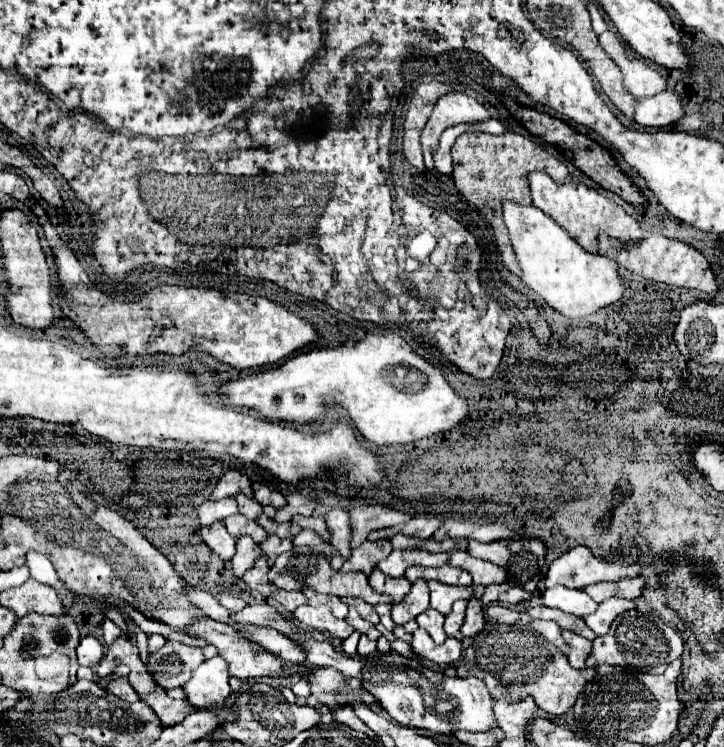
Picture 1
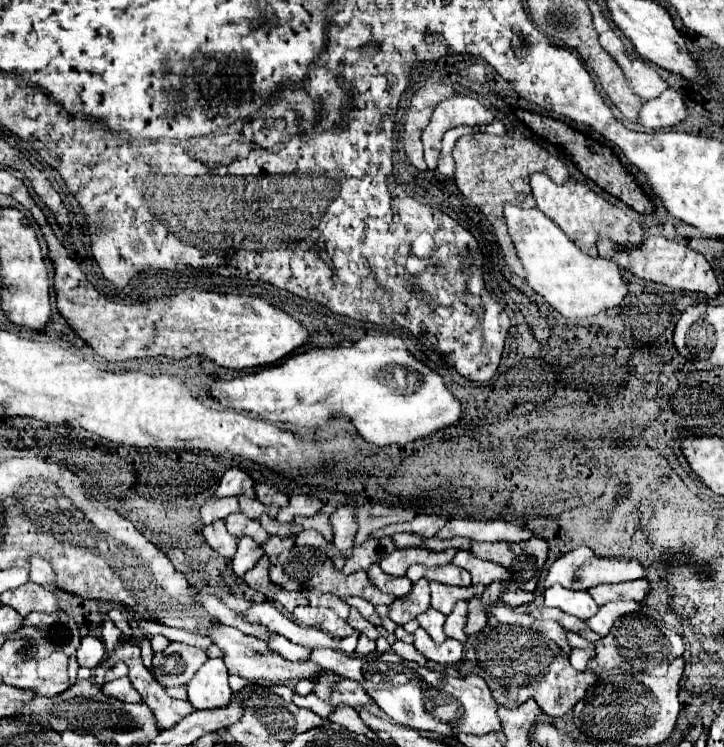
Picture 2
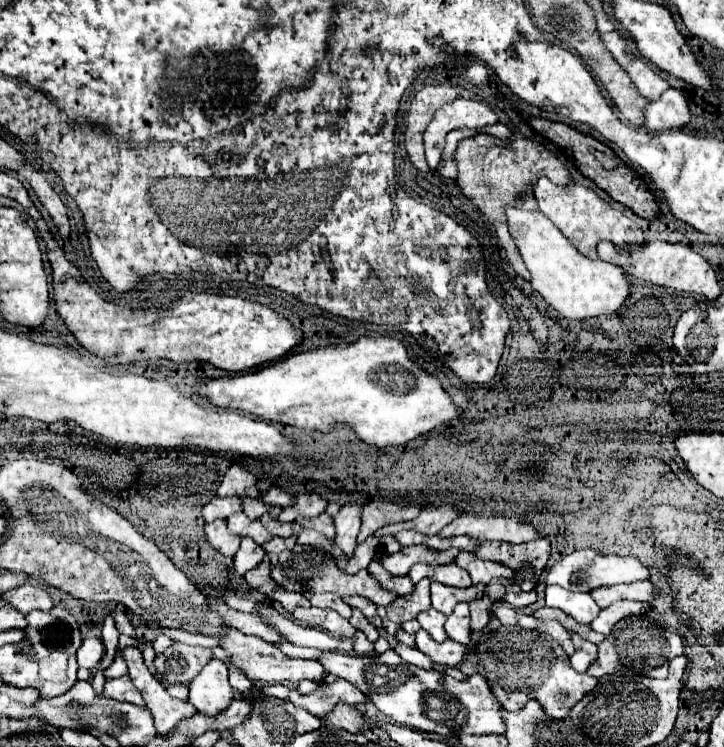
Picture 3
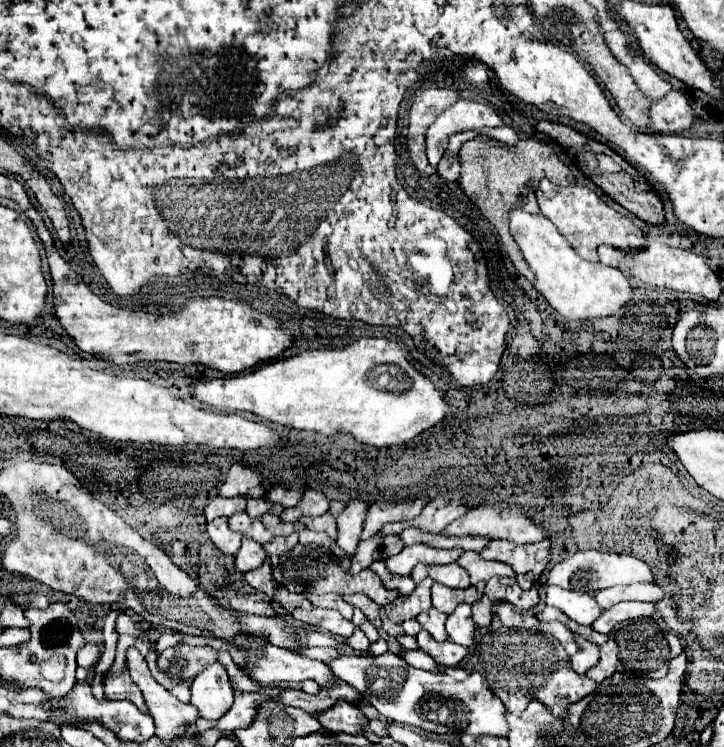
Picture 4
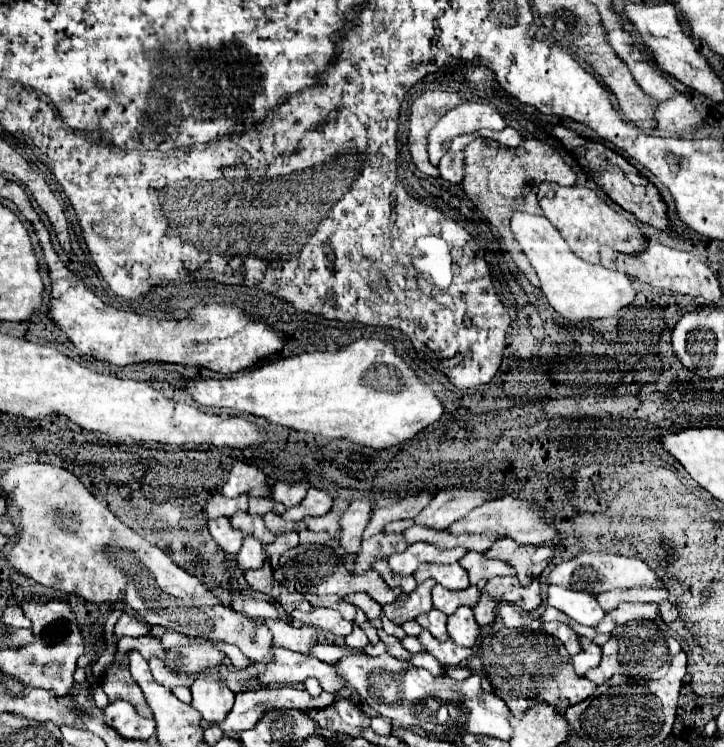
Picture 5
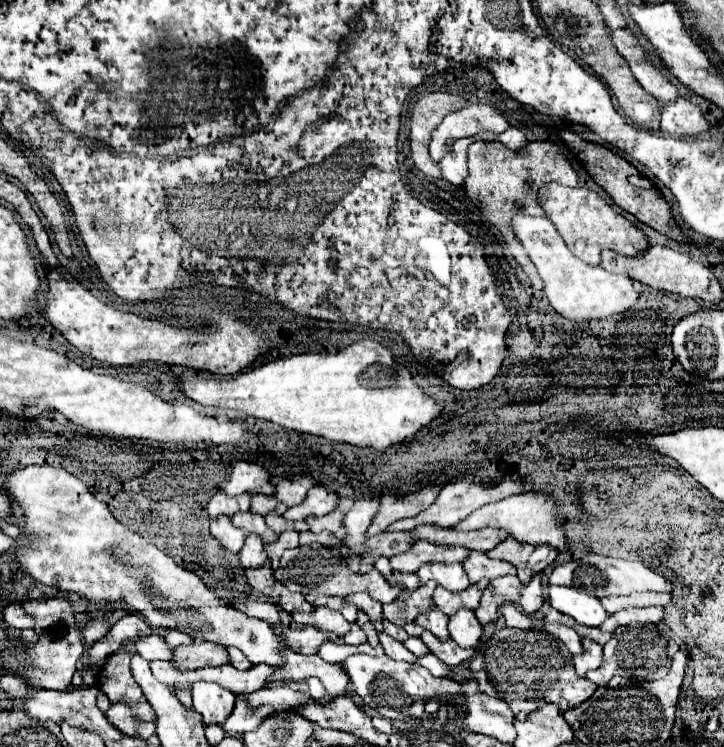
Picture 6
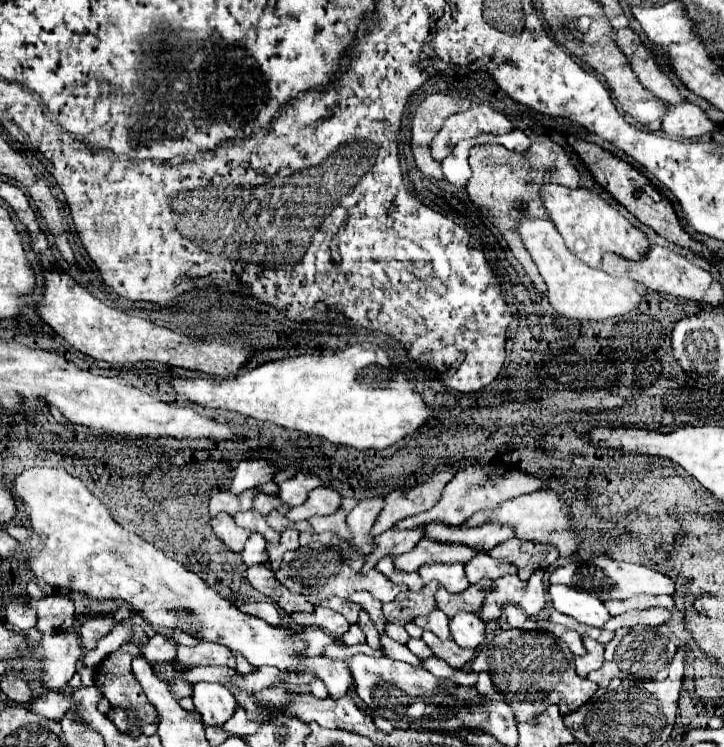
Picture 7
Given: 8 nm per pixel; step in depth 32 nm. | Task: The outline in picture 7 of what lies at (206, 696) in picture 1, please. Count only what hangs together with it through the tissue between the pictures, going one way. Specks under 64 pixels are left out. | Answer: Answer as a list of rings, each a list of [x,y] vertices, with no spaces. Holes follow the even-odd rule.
[[[198,682],[194,684],[194,706],[202,716],[204,726],[222,730],[222,726],[234,716],[238,704],[228,688],[216,682]]]

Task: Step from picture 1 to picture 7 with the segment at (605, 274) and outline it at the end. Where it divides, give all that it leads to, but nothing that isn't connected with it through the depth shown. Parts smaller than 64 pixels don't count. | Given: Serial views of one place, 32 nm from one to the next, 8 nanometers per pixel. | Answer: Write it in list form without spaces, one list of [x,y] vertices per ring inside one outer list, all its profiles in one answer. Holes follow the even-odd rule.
[[[522,218],[518,232],[548,286],[548,300],[558,314],[572,320],[606,320],[612,316],[628,314],[642,302],[642,290],[636,286],[636,282],[630,278],[610,276],[604,270],[594,270],[572,252],[568,252],[552,220]]]

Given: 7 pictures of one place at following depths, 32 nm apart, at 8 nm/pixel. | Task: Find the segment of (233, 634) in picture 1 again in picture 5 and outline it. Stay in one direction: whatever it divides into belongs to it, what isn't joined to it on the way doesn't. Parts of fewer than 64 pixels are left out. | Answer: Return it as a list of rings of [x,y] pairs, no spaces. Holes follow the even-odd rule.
[[[274,648],[274,662],[268,662],[268,670],[262,676],[262,686],[268,684],[292,684],[292,682],[304,682],[306,678],[314,676],[320,680],[322,688],[330,694],[342,690],[346,684],[338,676],[334,664],[326,664],[314,656],[298,654],[286,648]]]

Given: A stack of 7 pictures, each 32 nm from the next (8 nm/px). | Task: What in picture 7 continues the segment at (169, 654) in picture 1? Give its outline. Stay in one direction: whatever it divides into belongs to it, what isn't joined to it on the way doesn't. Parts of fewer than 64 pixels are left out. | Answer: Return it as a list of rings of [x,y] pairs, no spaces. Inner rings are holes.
[[[200,642],[198,646],[178,646],[178,662],[194,666],[226,666],[234,668],[236,658],[230,648],[224,648],[216,642]]]

